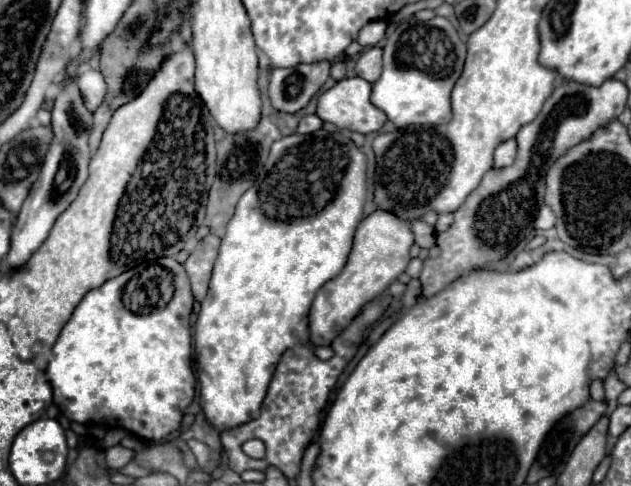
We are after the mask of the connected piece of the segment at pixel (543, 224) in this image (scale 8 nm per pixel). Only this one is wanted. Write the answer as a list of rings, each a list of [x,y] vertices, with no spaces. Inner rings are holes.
[[[541,206],[539,208],[539,214],[537,214],[537,220],[535,220],[535,228],[547,230],[551,226],[555,226],[555,214],[551,212],[549,206]]]

